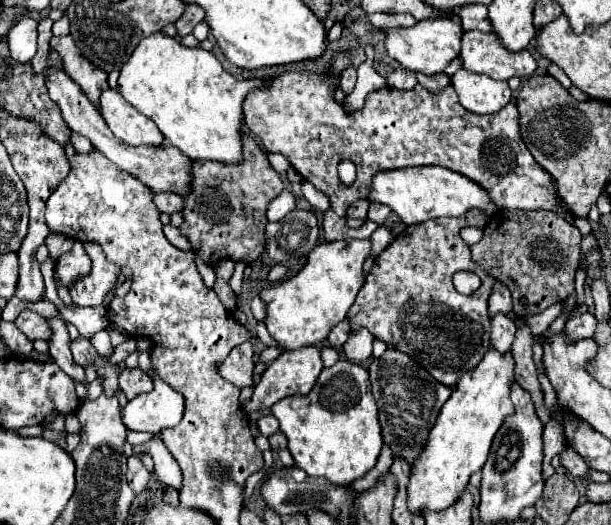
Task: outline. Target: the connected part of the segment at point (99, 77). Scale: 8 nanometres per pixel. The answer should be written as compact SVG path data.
M53 37L51 49L55 49L63 61L65 61L65 73L81 87L83 95L99 109L99 95L109 89L107 73L101 69L95 69L77 49L73 39L67 37Z

